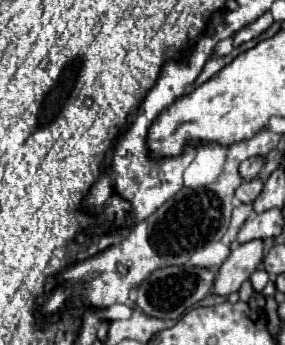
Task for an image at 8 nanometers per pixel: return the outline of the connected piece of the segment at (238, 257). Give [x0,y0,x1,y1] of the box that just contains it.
[213,240,263,296]

